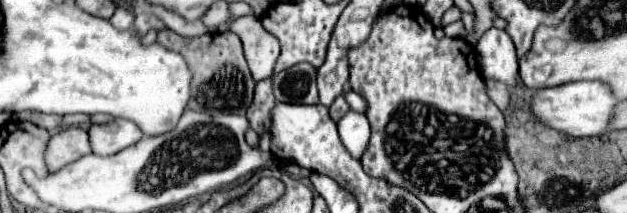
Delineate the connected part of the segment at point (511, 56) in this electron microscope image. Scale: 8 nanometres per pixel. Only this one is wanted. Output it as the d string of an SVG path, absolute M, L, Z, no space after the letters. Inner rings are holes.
M489 28L477 42L475 50L483 78L499 80L509 88L519 84L519 60L505 30Z

